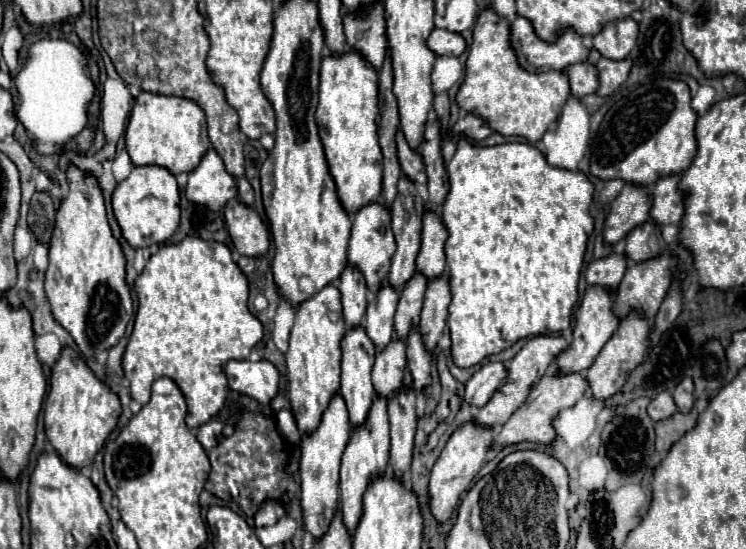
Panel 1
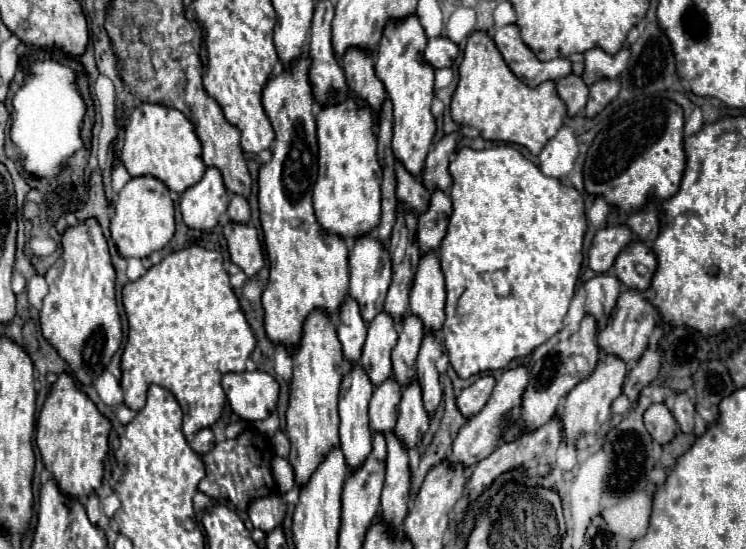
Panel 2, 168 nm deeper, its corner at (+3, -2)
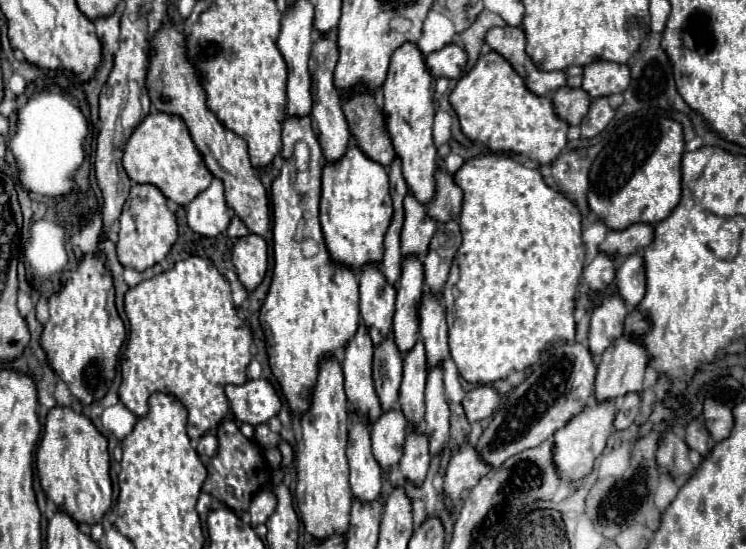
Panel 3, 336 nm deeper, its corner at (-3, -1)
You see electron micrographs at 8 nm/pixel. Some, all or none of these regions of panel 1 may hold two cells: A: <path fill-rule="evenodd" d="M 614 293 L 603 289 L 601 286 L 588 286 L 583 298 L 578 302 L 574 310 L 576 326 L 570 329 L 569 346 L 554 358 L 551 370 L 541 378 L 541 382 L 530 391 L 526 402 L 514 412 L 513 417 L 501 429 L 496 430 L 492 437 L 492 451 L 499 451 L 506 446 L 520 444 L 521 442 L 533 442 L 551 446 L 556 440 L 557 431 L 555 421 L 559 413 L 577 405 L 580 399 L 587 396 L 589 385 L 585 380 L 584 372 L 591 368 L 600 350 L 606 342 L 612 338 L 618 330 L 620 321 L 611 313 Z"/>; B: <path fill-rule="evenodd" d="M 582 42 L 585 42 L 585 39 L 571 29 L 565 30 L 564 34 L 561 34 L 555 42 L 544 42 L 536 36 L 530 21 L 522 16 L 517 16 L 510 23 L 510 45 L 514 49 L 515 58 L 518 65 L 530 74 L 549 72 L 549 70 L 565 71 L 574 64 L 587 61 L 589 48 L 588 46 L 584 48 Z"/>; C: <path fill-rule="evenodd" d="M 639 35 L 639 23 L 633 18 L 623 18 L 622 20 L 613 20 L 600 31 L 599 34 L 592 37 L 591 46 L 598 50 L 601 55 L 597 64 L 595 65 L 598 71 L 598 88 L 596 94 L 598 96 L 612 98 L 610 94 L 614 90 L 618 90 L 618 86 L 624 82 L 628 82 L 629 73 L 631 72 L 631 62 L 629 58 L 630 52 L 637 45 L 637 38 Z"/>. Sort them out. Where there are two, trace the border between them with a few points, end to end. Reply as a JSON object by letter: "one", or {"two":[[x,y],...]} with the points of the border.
{"A":{"two":[[549,370],[554,374],[579,373],[583,375]]},"B":"one","C":{"two":[[601,57],[607,57],[610,60],[620,60],[626,56],[628,57]]}}

